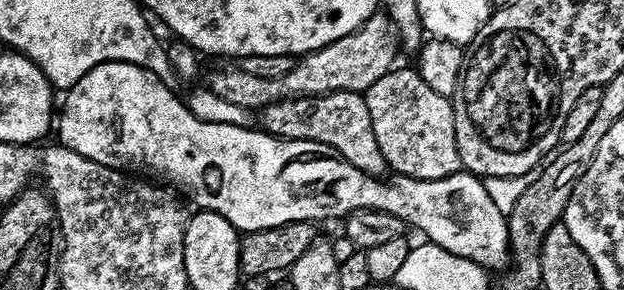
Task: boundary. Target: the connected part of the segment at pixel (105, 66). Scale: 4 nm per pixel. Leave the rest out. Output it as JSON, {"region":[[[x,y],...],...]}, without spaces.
{"region":[[[125,61],[102,63],[86,71],[86,75],[82,75],[82,79],[78,79],[78,83],[71,85],[63,94],[64,110],[58,113],[59,144],[111,169],[135,171],[157,182],[177,185],[172,187],[185,198],[188,196],[196,204],[197,210],[222,215],[241,234],[278,227],[291,221],[319,223],[327,217],[343,219],[355,209],[373,209],[398,215],[405,226],[417,225],[428,236],[425,238],[431,244],[470,259],[484,269],[503,270],[509,264],[507,216],[498,211],[487,194],[483,180],[476,174],[461,171],[429,181],[392,175],[389,181],[380,181],[384,179],[366,171],[358,171],[354,163],[342,159],[330,145],[306,139],[290,141],[286,137],[273,137],[260,127],[198,119],[188,110],[187,104],[181,98],[179,101],[172,92],[149,69]]]}

